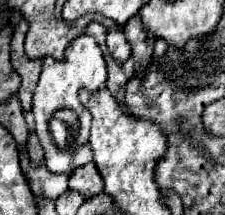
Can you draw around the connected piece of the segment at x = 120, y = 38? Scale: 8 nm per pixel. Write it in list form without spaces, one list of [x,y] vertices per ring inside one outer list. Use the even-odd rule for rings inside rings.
[[[113,27],[107,35],[107,47],[109,47],[109,53],[119,61],[127,61],[131,57],[131,45],[123,33],[123,27]]]

